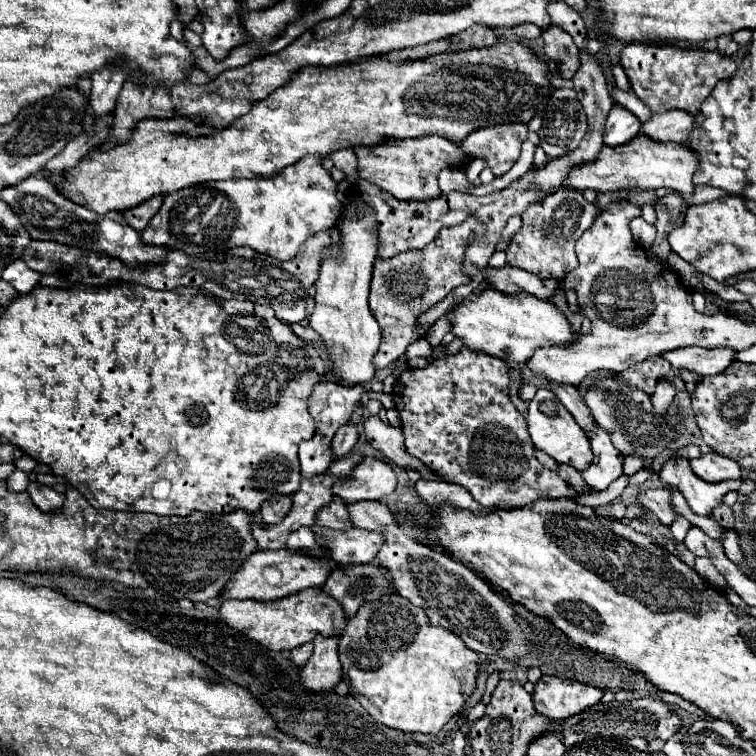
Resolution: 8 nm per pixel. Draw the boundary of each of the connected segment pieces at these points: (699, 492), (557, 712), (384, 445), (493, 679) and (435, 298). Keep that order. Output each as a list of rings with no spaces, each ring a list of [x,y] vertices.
[[[670,458],[658,476],[660,476],[662,486],[680,490],[690,510],[700,516],[708,516],[714,506],[722,504],[722,496],[726,492],[740,488],[740,480],[728,480],[728,482],[718,482],[718,484],[704,482],[692,472],[690,460],[686,458]]]
[[[542,676],[532,696],[538,714],[560,722],[596,706],[604,692],[588,684],[570,682],[556,676]]]
[[[370,416],[364,422],[364,434],[366,434],[366,440],[370,442],[370,446],[380,450],[396,466],[400,466],[400,468],[416,468],[422,474],[422,478],[438,480],[430,470],[424,468],[422,462],[416,462],[416,458],[412,458],[404,450],[404,434],[402,434],[400,428],[394,428],[390,424],[382,422],[378,416]]]
[[[494,671],[492,674],[489,675],[487,682],[486,682],[486,690],[482,698],[485,705],[489,704],[491,697],[492,697],[492,693],[494,689],[496,688],[499,680],[500,680],[499,671]]]
[[[472,216],[460,226],[442,228],[440,234],[424,250],[400,252],[394,258],[374,262],[374,274],[372,274],[368,302],[370,302],[370,310],[372,310],[374,318],[378,320],[380,332],[382,332],[380,350],[376,352],[374,362],[372,362],[374,370],[394,364],[406,352],[406,348],[416,340],[414,322],[420,314],[424,314],[428,308],[436,306],[454,288],[472,282],[472,278],[462,274],[464,246],[468,244],[468,238],[472,234],[480,234],[480,230],[484,230],[484,226],[480,224],[480,220],[476,220]]]

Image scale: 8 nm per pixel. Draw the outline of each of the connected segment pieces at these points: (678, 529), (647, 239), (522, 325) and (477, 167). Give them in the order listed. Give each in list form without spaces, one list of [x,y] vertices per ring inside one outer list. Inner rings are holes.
[[[678,516],[670,525],[670,530],[677,542],[683,542],[690,527],[691,524],[686,518]]]
[[[636,218],[636,222],[630,222],[630,230],[632,230],[634,240],[636,240],[642,248],[648,248],[648,246],[654,242],[656,228],[654,228],[652,224],[644,222],[642,218]]]
[[[486,288],[480,294],[470,294],[460,300],[452,310],[446,314],[452,334],[464,342],[474,352],[484,352],[488,356],[502,358],[506,362],[518,364],[526,362],[536,348],[542,346],[566,346],[574,342],[578,334],[572,334],[568,320],[564,314],[556,310],[548,300],[540,300],[532,294],[502,294],[494,288]]]
[[[473,159],[465,167],[465,173],[468,180],[474,183],[478,179],[480,172],[487,166],[485,161],[482,159]]]

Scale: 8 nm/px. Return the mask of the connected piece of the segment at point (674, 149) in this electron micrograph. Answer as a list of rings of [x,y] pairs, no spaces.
[[[638,134],[630,142],[622,146],[604,146],[600,154],[584,162],[580,166],[570,168],[568,176],[564,178],[564,188],[572,188],[578,192],[584,190],[596,190],[596,192],[610,192],[610,190],[660,190],[660,188],[670,188],[678,190],[682,196],[690,196],[694,192],[692,184],[692,174],[696,172],[696,154],[692,150],[686,150],[682,144],[662,144],[654,142],[648,136]]]

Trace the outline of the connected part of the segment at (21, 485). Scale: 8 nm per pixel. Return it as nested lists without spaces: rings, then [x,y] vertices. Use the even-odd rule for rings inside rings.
[[[14,470],[14,474],[10,474],[6,478],[6,488],[10,492],[26,492],[26,488],[28,488],[28,476],[26,476],[26,472]]]

